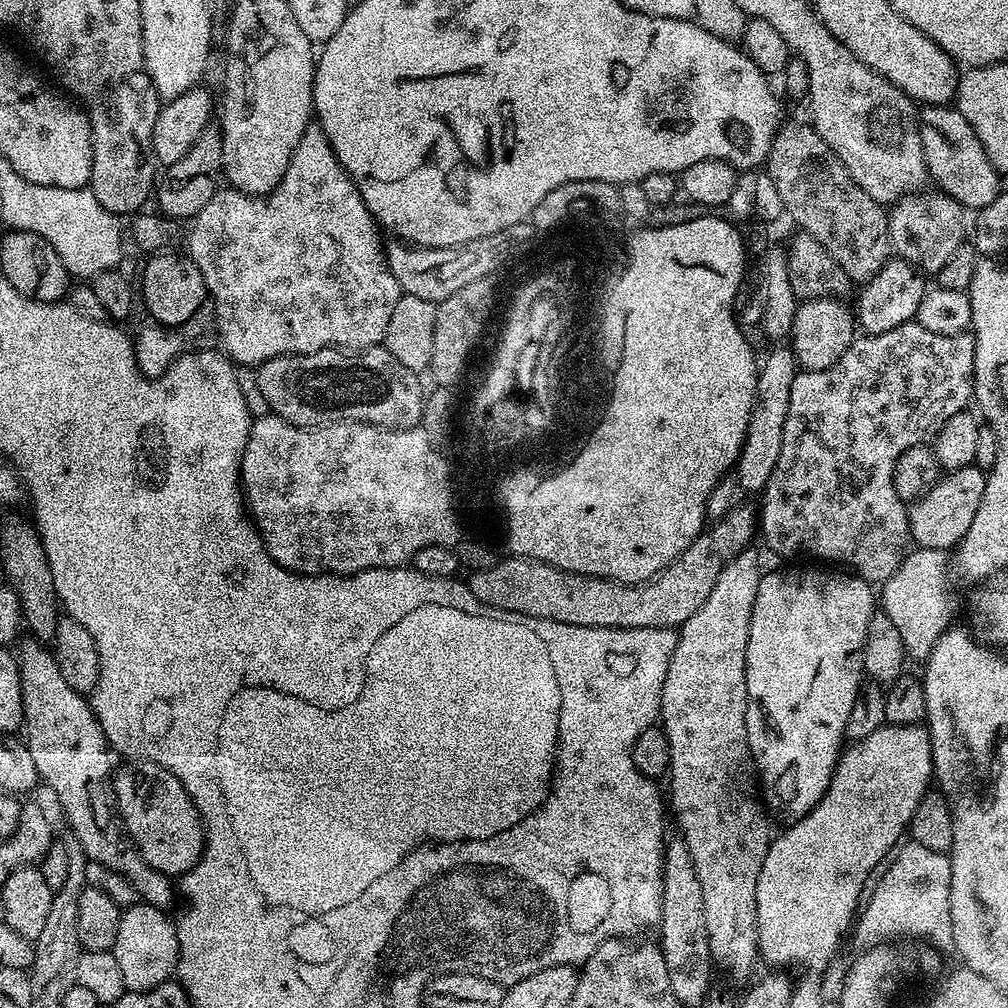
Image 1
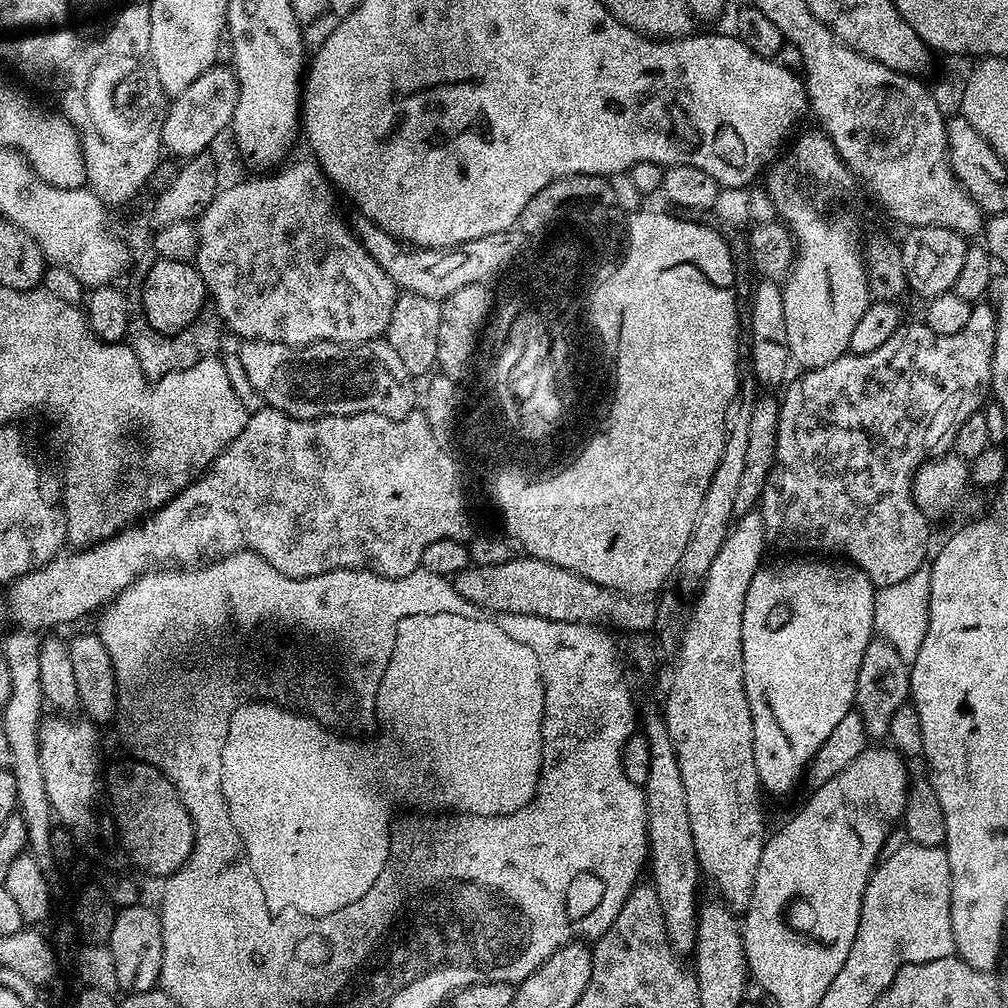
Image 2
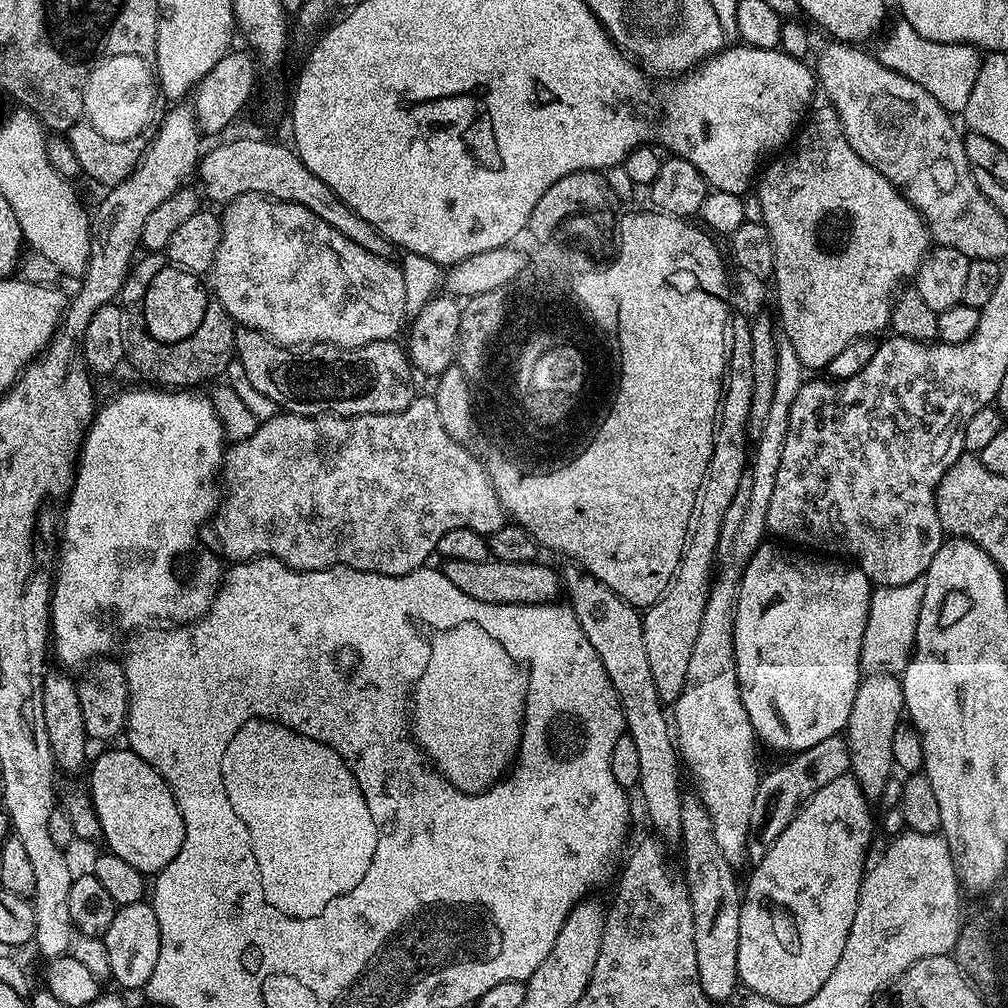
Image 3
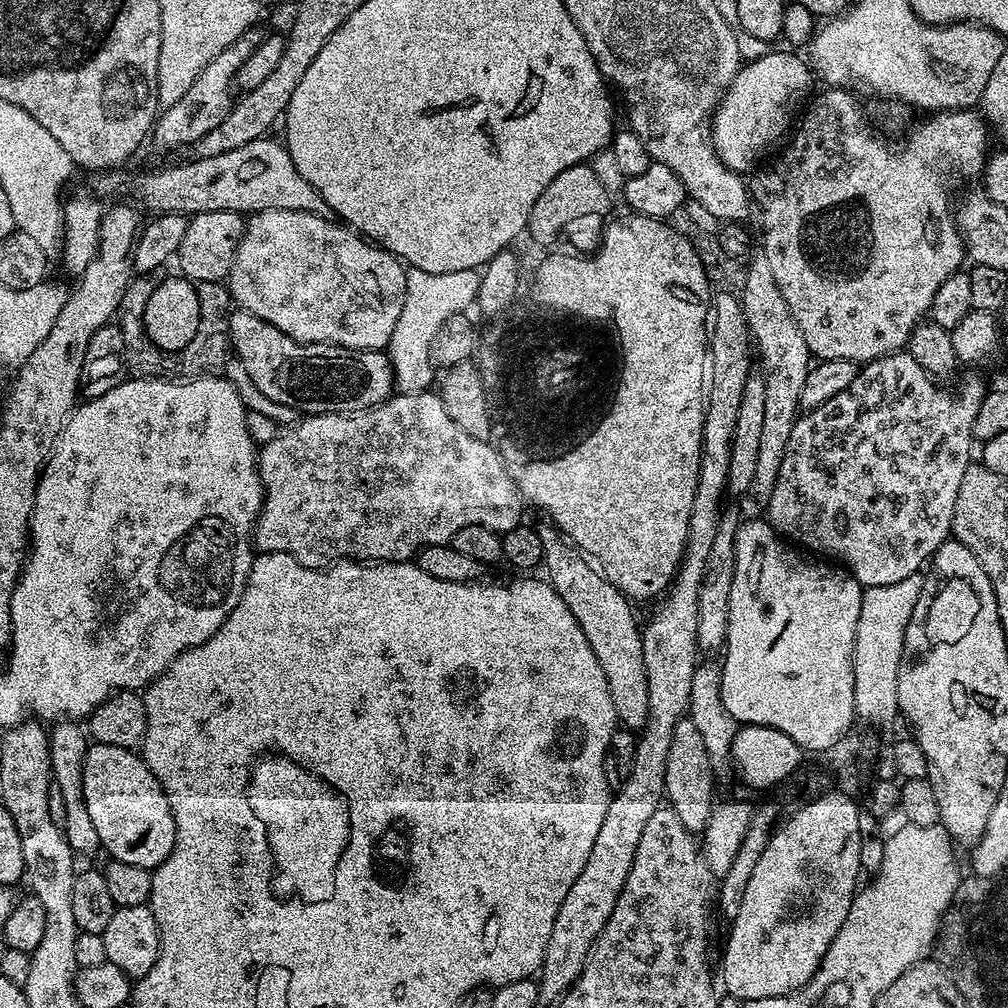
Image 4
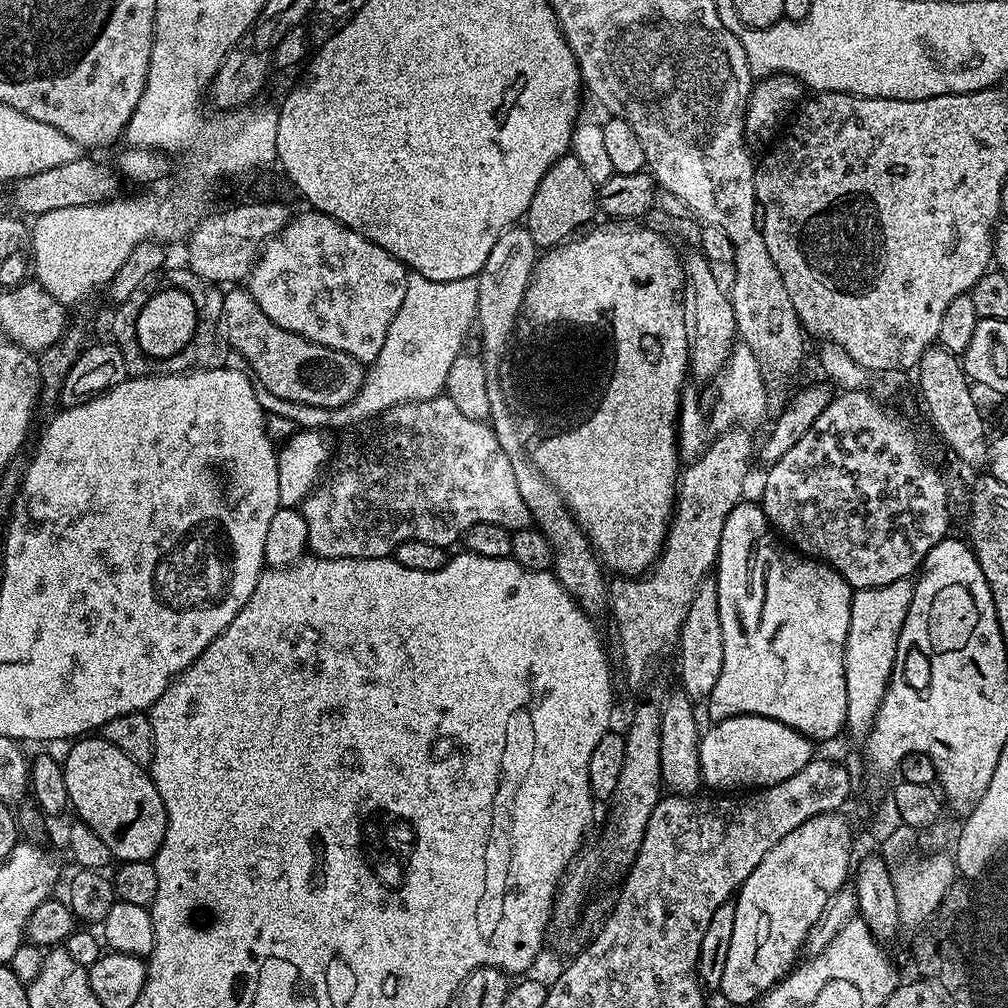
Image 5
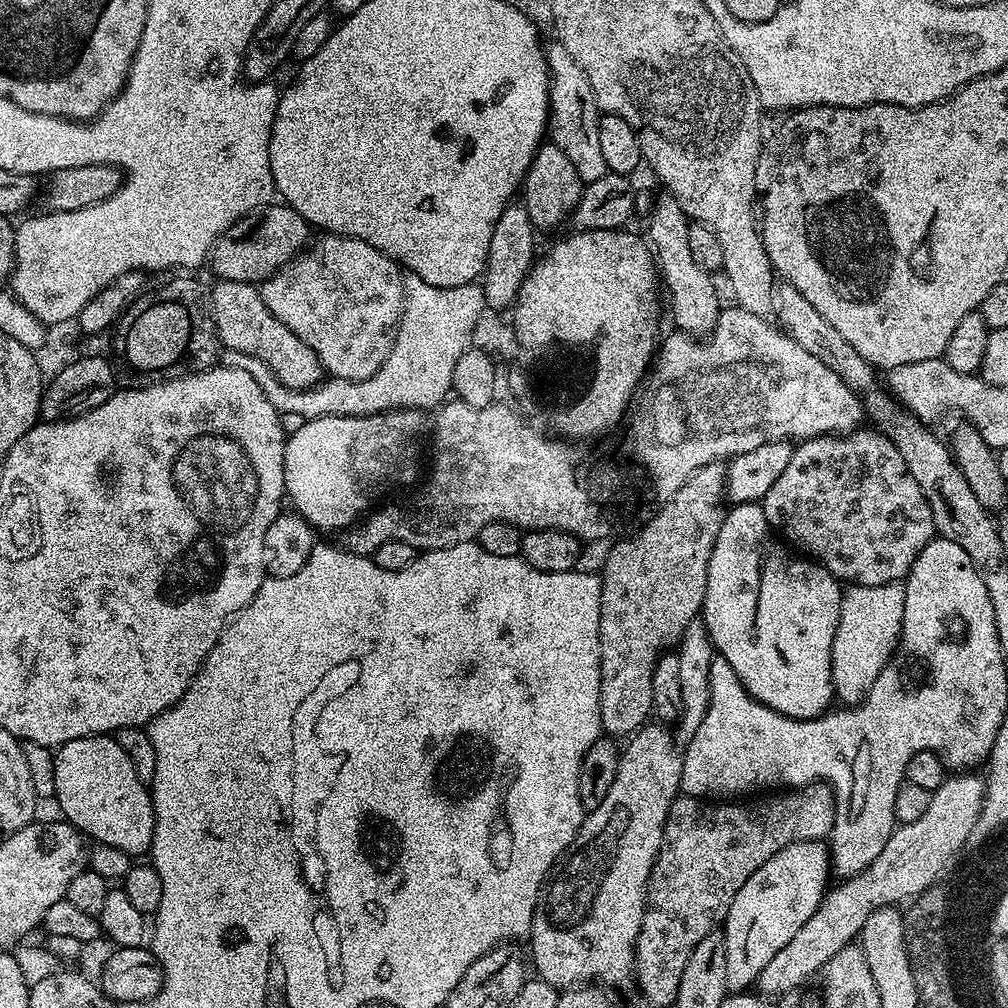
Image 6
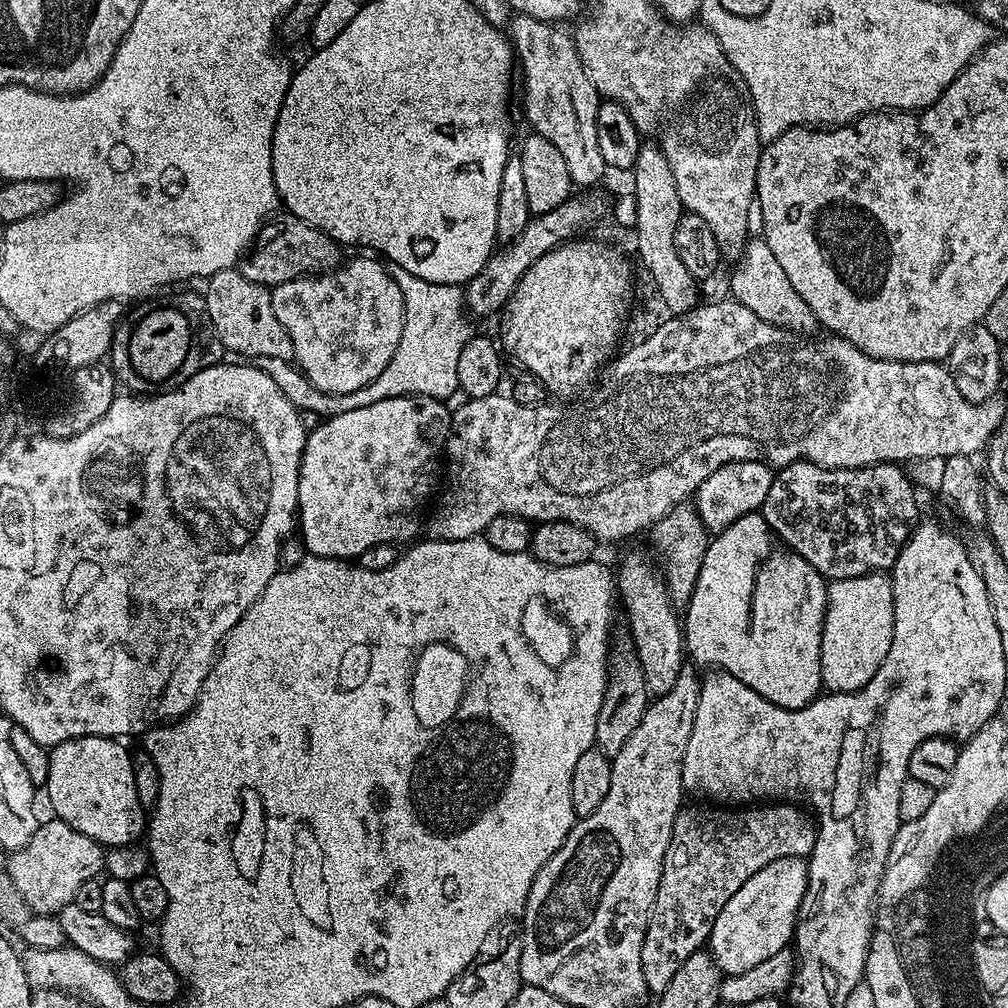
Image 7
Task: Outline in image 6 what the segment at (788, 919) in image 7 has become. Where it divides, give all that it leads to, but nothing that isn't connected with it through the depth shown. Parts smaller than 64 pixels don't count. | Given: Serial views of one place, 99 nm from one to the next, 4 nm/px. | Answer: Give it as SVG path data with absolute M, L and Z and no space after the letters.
M803 840L778 850L770 862L758 866L758 870L746 878L746 886L734 894L734 902L722 925L726 938L726 978L733 993L751 989L770 958L802 930L806 918L824 901L831 872L829 845L824 840Z

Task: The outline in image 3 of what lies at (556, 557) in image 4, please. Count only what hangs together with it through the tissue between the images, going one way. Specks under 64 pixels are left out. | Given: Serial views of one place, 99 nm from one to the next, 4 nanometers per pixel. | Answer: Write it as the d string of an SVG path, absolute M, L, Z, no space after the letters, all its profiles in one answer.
M568 562L565 565L558 572L563 595L568 595L567 603L578 618L586 638L590 638L590 646L594 646L602 666L606 666L606 674L622 706L626 735L634 738L634 746L638 749L638 766L642 769L638 793L644 803L644 812L659 839L679 841L682 834L682 798L686 795L685 789L680 789L682 757L670 727L669 713L668 716L664 713L666 705L658 694L658 686L654 686L654 674L650 674L641 613L579 564Z

